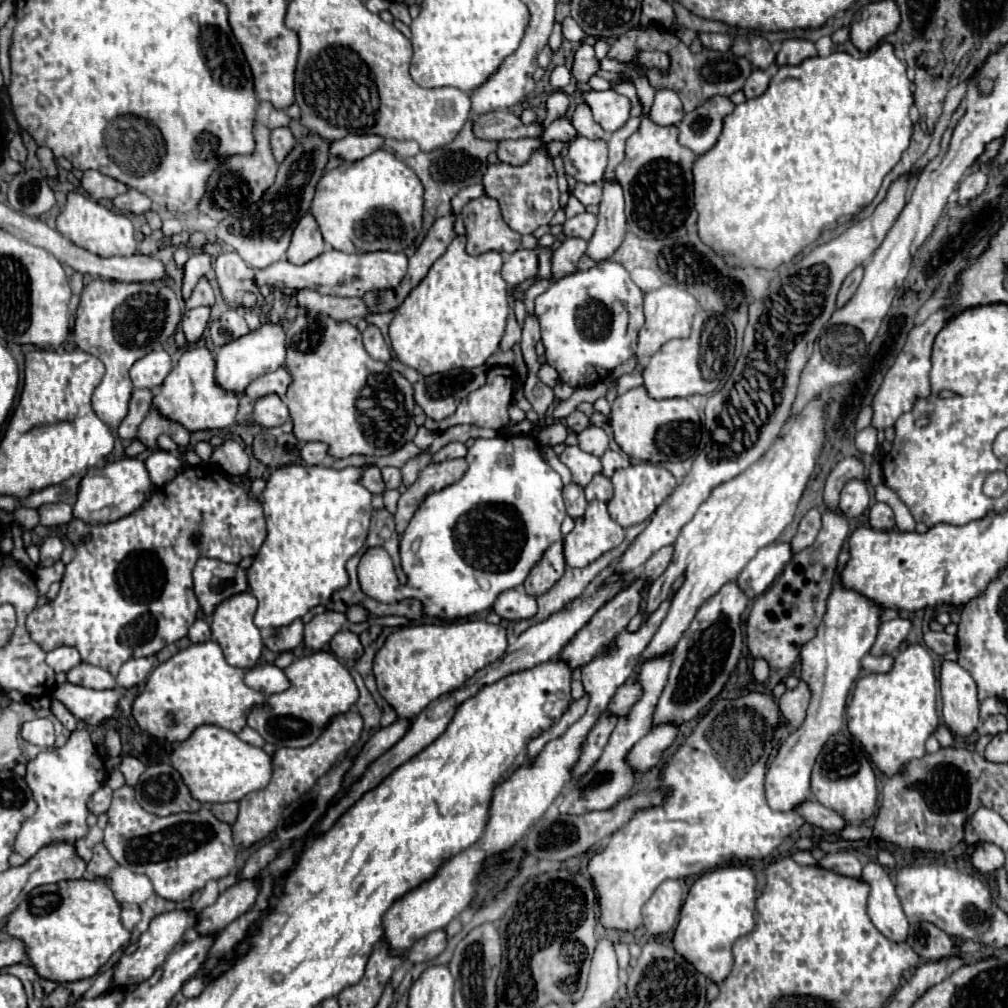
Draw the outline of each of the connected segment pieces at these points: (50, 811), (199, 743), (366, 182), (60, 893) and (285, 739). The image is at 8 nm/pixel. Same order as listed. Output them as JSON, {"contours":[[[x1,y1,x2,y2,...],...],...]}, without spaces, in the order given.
{"contours":[[[86,729,72,731,70,739,62,747,40,751,32,761,28,761,26,769,28,771,24,779,34,795,38,809,30,819,24,821,16,837,14,851,20,853,24,859,30,859,42,847,52,845,54,841,74,845,78,839,84,839,88,835,88,799,106,781,106,771,102,759,96,755,90,733]],[[218,725,198,727,172,753,172,765,182,775,194,799,200,803,240,801,244,795,264,789,272,777,272,757,254,745,238,739,238,735]],[[384,149,374,151,372,155,358,159,354,163,342,163,340,167,326,171,316,185,316,195,312,201,312,215,322,231,324,243,344,251,344,253,370,253,370,251,404,251,414,243,422,229,422,205,424,205,424,187,416,173,402,163,394,153]],[[68,879,32,889,8,917,6,933,26,943,28,959,38,975,58,983,96,975,130,941,130,931,120,921,120,903,102,879]],[[328,651,296,659,290,667,286,667,286,675,290,679,290,689,270,695,266,703,258,705,248,717,248,725,262,737,266,737,274,727,272,743,276,747,312,745,324,733,330,719,346,713,358,699,358,689,350,671]]]}

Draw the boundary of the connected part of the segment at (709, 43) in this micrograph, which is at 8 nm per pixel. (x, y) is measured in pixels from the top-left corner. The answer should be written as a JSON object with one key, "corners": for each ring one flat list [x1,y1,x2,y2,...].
{"corners":[[698,33,698,37,700,37,704,49,728,51,732,45,732,39,728,35,720,35,720,33]]}

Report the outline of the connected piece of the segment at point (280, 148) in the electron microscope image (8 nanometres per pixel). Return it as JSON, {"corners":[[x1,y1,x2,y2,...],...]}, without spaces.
{"corners":[[280,127,280,129,272,131,272,135,270,135,270,147,272,147,272,155,274,155,276,163,284,161,284,157,290,153,290,149,294,147,294,143,296,143,296,139,290,133,288,127]]}

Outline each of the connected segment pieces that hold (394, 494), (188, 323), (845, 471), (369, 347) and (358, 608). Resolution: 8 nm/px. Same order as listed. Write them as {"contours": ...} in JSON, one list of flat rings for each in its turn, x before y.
{"contours":[[[387,490,383,495,384,507,391,514,394,514,396,512,399,497,400,492,398,490]],[[196,307,196,309,190,309,184,313,180,327,182,327,188,343,196,343,202,337,202,333,208,325,208,319,210,319,208,307]],[[856,457,842,459,828,475,826,489,824,489,824,509,836,511,838,509,838,495,842,487,852,479,866,479,864,465]],[[368,325,368,329,364,331,364,349,370,353,370,357,374,357,376,361,384,361,388,363,392,359,388,345,384,343,384,337,380,333,378,327]],[[361,605,352,606,346,611,346,617,351,623,367,621,369,616,369,613]]]}

